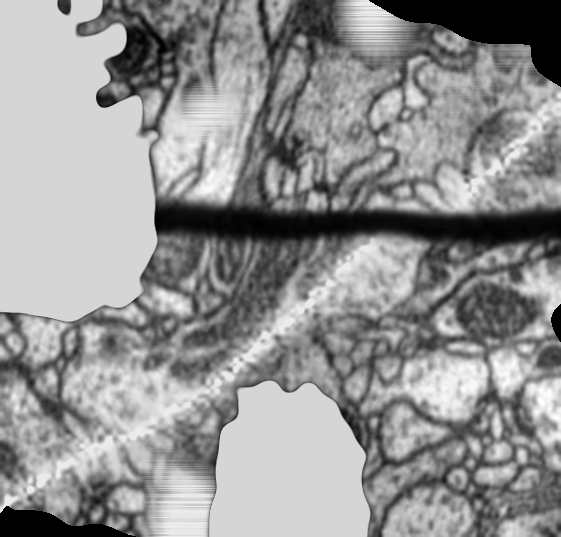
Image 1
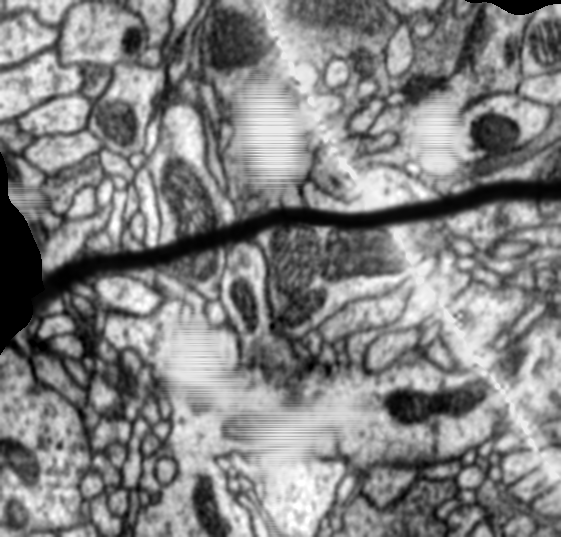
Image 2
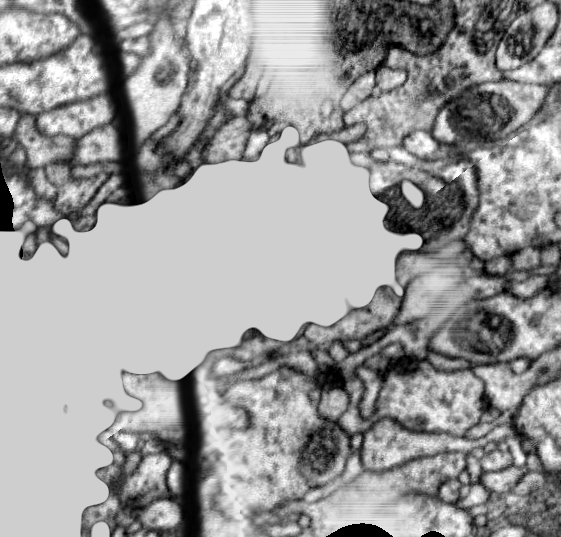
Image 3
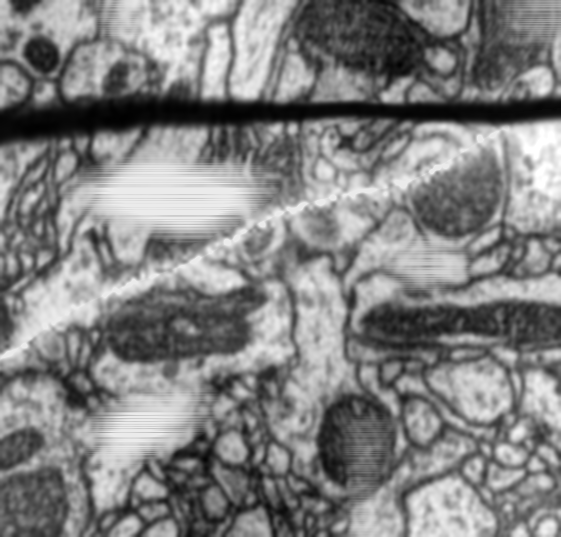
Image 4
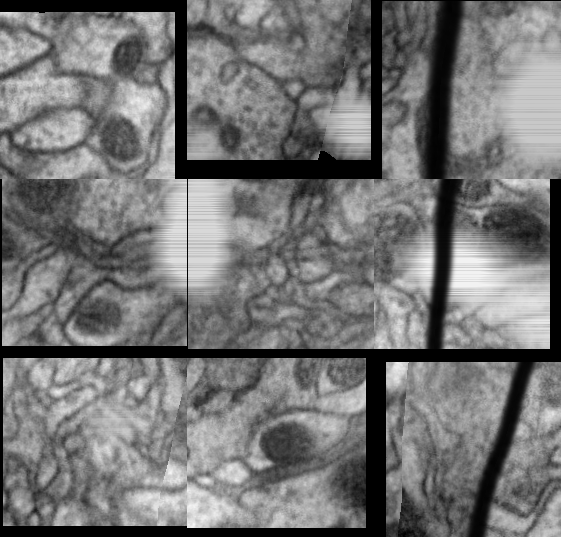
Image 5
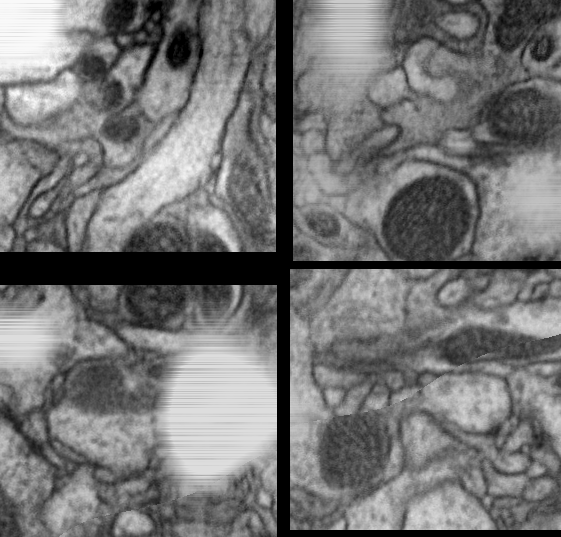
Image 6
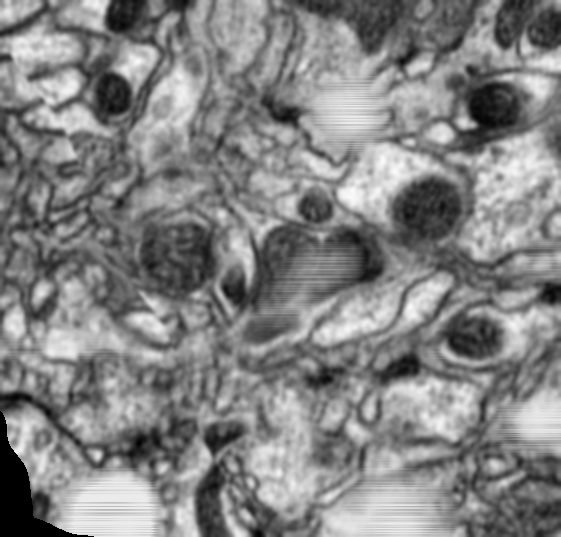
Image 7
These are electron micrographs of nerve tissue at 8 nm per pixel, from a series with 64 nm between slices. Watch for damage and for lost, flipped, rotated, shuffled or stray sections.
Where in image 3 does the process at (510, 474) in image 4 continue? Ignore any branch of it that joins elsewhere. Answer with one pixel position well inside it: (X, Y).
(503, 481)

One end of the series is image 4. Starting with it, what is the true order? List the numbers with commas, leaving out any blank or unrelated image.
4, 6, 1, 3, 7, 5, 2

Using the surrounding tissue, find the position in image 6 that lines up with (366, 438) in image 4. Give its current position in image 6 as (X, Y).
(363, 445)

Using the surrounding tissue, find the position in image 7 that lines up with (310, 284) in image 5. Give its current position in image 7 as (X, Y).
(498, 481)

